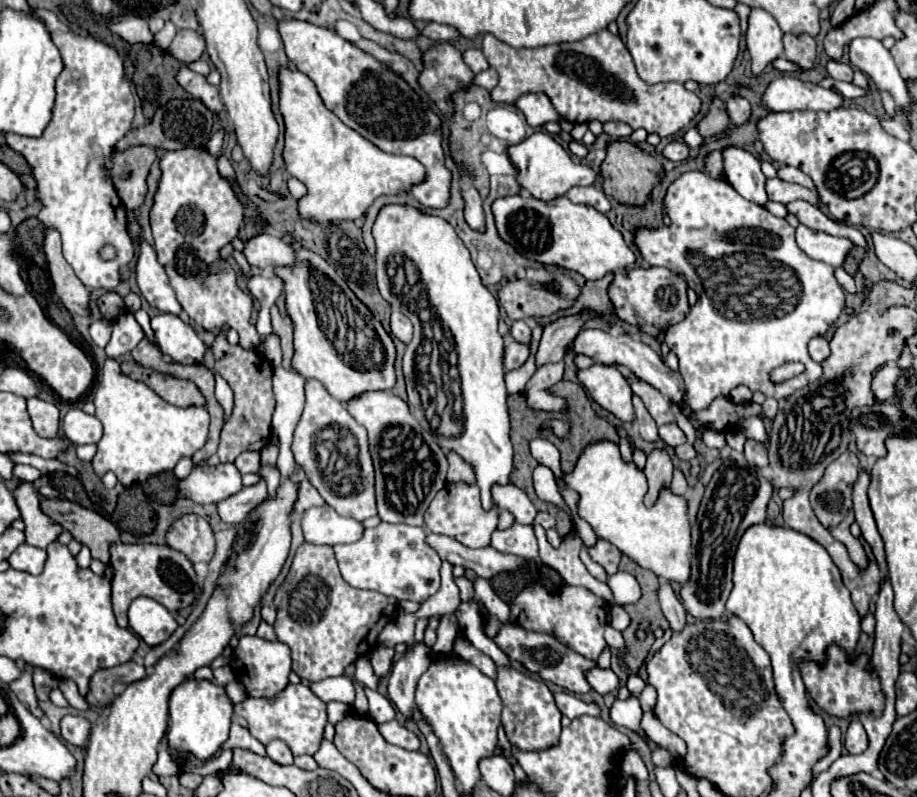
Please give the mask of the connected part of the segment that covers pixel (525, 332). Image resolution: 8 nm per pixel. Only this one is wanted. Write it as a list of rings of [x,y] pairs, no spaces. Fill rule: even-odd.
[[[514,321],[512,329],[510,329],[510,335],[516,341],[522,341],[522,343],[528,343],[532,339],[532,331],[530,331],[530,327],[524,321]]]

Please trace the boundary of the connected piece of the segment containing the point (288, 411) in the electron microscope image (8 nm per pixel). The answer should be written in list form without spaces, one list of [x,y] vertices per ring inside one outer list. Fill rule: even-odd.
[[[282,367],[274,369],[274,395],[276,395],[276,411],[272,417],[272,431],[280,439],[280,455],[278,469],[282,477],[290,477],[292,481],[300,481],[304,471],[296,469],[296,461],[292,457],[292,435],[300,421],[304,407],[304,377],[290,373]]]

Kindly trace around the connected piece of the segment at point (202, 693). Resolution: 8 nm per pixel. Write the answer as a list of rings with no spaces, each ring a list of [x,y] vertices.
[[[184,681],[170,695],[170,729],[166,733],[168,747],[178,755],[186,753],[202,761],[212,759],[228,739],[232,717],[232,703],[224,687],[218,687],[212,681]]]

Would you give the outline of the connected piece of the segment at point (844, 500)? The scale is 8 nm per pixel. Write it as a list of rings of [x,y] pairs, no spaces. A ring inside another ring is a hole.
[[[844,451],[836,461],[832,461],[824,473],[824,477],[812,487],[810,491],[810,503],[812,503],[812,509],[818,517],[818,521],[832,533],[832,537],[836,537],[840,543],[846,545],[848,549],[848,555],[850,559],[860,567],[860,569],[866,569],[868,567],[868,555],[862,547],[862,543],[852,537],[850,533],[850,525],[854,523],[854,513],[852,513],[852,485],[856,481],[856,465],[860,469],[860,463],[858,463],[858,457],[850,451]]]

